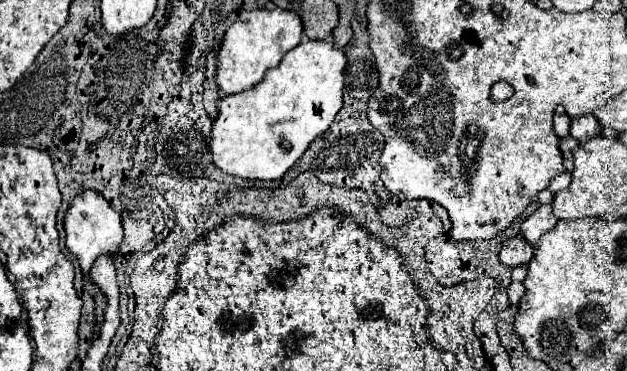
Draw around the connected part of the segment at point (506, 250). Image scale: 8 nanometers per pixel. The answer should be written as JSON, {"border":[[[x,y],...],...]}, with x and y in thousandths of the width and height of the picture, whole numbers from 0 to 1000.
{"border":[[[823,633],[801,655],[797,704],[807,720],[826,720],[826,714],[839,714],[848,698],[848,682],[852,682],[852,666],[845,666],[845,655],[839,655],[839,644]]]}

